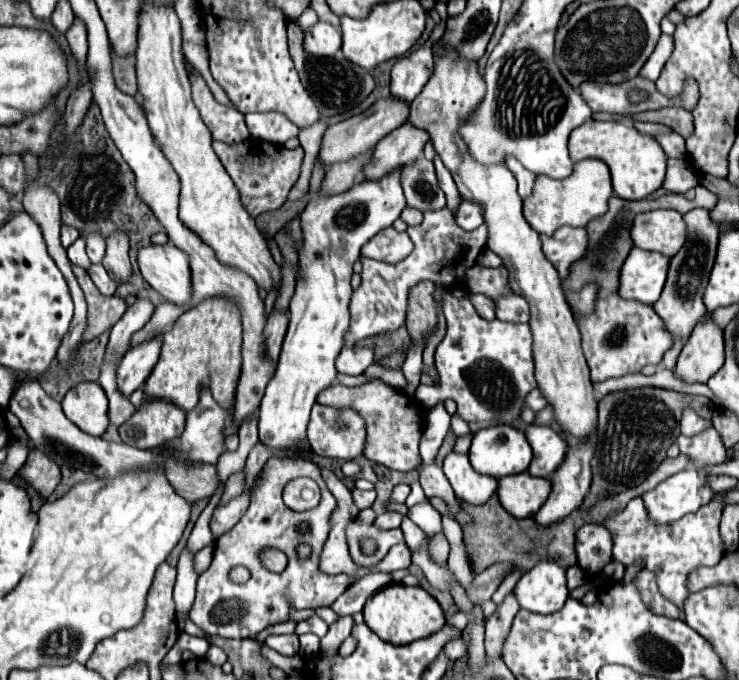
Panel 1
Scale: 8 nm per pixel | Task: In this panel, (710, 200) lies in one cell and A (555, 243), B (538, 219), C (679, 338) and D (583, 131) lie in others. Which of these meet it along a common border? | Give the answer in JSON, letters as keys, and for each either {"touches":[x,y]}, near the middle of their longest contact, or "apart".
{"A":{"touches":[582,256]},"B":{"touches":[601,215]},"C":{"touches":[697,207]},"D":{"touches":[629,199]}}

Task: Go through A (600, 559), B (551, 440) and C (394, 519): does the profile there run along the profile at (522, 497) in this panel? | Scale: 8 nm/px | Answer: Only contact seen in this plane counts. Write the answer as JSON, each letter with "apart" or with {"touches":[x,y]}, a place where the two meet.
{"A":"apart","B":{"touches":[537,475]},"C":"apart"}

